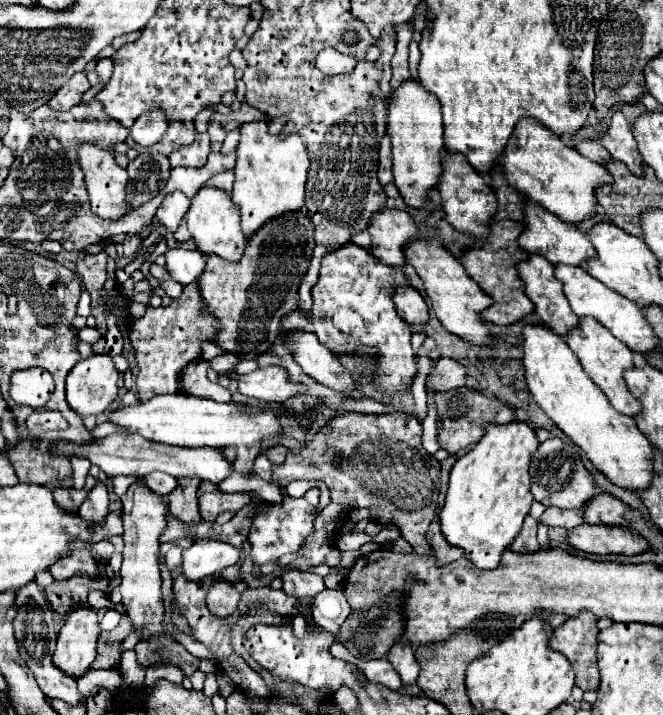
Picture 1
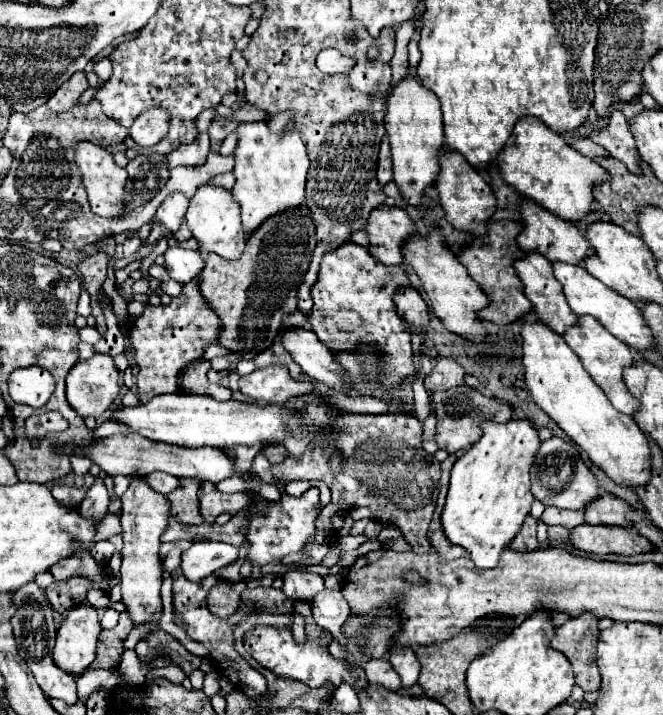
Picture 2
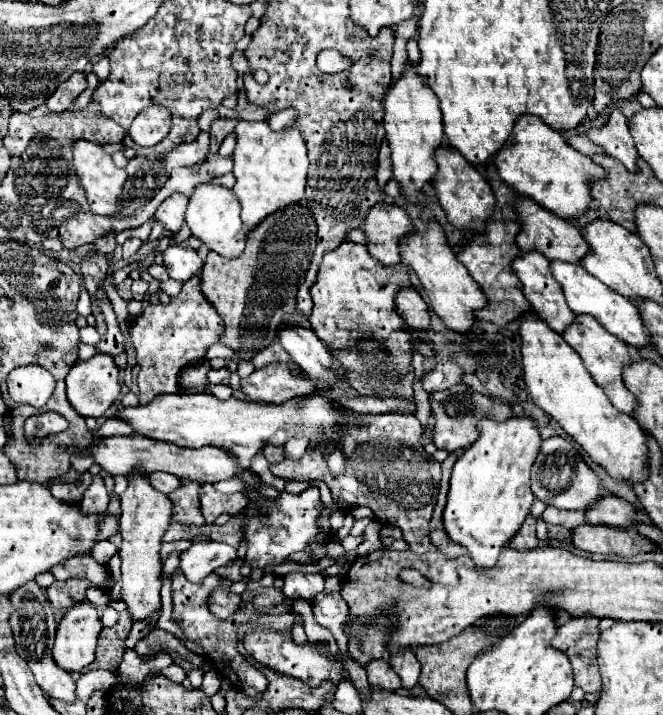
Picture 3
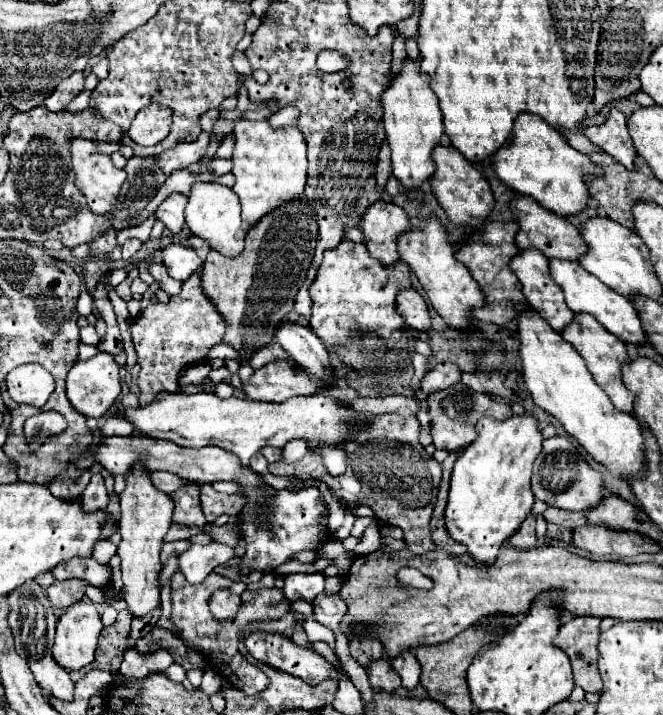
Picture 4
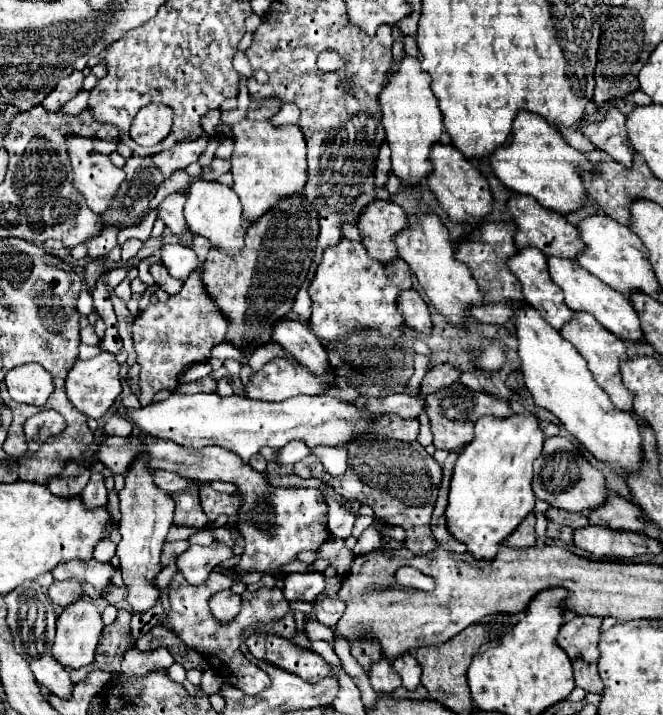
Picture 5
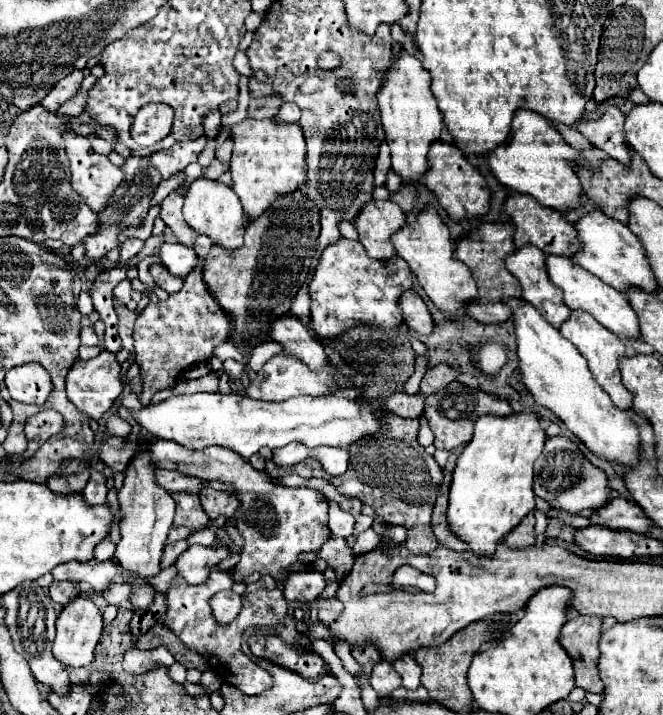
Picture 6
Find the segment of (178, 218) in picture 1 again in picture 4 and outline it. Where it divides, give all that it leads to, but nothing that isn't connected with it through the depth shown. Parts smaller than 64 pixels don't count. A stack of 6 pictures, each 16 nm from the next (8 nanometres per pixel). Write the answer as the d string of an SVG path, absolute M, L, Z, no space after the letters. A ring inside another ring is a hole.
M170 194L156 210L156 218L160 218L172 234L182 234L184 230L184 204L184 194Z

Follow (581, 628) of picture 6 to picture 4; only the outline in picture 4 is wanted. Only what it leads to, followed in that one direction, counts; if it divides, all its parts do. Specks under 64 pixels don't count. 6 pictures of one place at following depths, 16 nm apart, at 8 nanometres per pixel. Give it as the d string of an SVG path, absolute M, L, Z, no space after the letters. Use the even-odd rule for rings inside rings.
M576 616L560 626L556 646L562 648L574 668L574 682L584 692L602 692L602 680L598 674L598 638L600 618Z

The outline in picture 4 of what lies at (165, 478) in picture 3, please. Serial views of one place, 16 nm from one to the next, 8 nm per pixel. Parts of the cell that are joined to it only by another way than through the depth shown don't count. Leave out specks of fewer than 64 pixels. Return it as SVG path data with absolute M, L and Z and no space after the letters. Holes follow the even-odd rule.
M160 470L152 472L152 482L156 484L156 488L160 488L162 492L168 492L168 494L172 494L172 492L176 492L176 490L192 484L192 482L176 476L176 474L172 474L172 472L160 472Z

